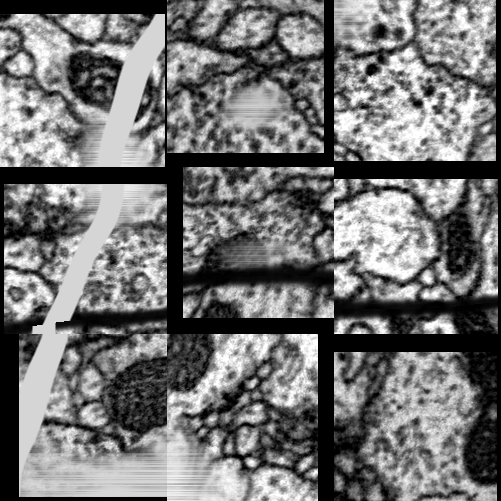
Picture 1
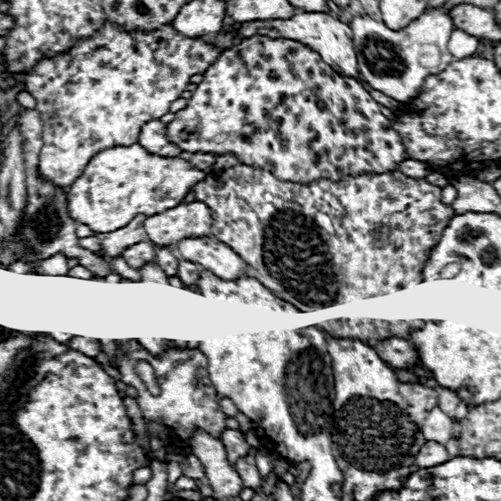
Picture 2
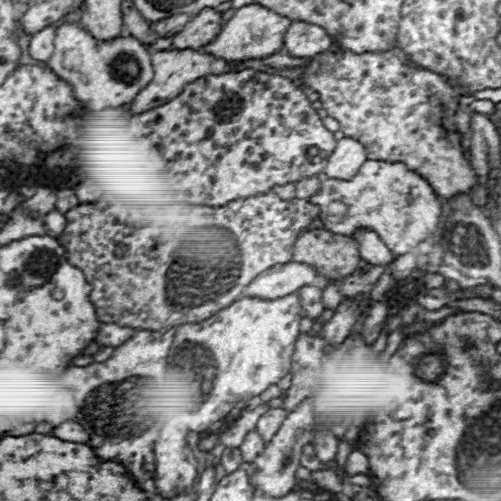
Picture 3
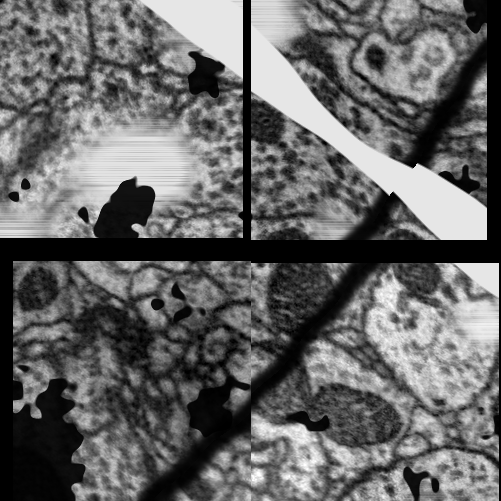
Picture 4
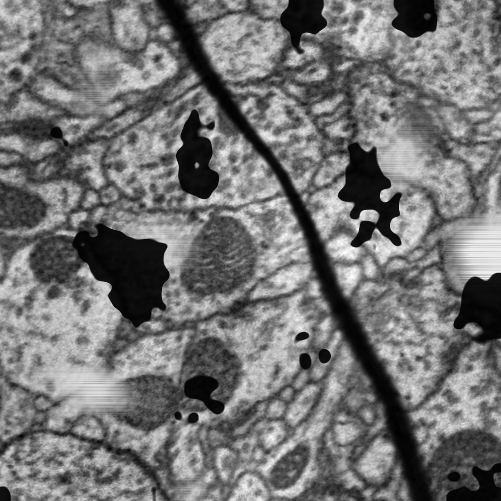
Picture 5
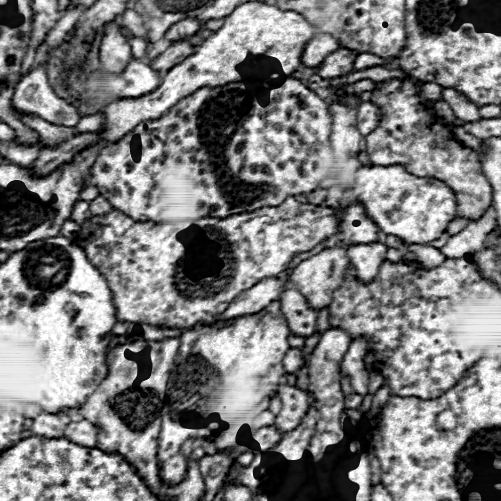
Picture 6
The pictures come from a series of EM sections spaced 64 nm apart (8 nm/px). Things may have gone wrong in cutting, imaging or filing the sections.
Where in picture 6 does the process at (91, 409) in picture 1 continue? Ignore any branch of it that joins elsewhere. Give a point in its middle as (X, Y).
(84, 433)

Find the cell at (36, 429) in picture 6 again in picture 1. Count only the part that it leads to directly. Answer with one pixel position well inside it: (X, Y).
(92, 385)

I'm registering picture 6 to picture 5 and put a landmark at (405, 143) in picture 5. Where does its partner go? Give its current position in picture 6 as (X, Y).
(419, 135)

